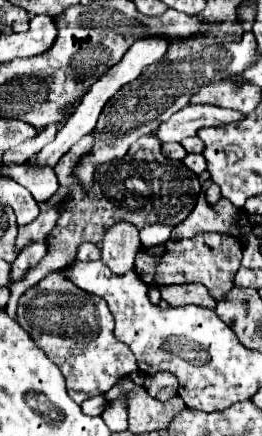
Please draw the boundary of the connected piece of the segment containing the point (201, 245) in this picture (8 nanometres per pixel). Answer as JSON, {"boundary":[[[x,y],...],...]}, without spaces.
{"boundary":[[[217,232],[197,234],[189,240],[179,240],[179,242],[167,240],[157,248],[139,252],[139,260],[135,260],[135,270],[147,284],[163,286],[163,284],[201,282],[209,290],[209,294],[217,300],[223,300],[227,292],[233,288],[233,278],[239,266],[241,266],[239,242],[229,234],[217,234]]]}

